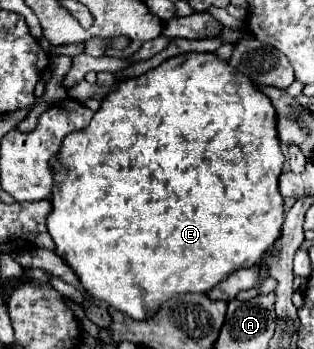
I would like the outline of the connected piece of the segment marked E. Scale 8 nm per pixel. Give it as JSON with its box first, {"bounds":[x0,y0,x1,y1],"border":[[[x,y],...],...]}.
{"bounds":[47,52,285,320],"border":[[[187,52],[161,62],[157,68],[123,80],[117,90],[109,92],[87,128],[71,132],[63,140],[63,148],[53,160],[55,186],[53,186],[53,210],[47,218],[47,228],[55,240],[57,254],[79,274],[85,290],[99,302],[115,306],[127,312],[135,320],[149,318],[159,306],[181,292],[209,292],[215,284],[223,282],[231,272],[239,268],[251,268],[261,262],[263,252],[273,246],[281,234],[283,224],[283,196],[279,194],[277,178],[281,174],[285,156],[275,130],[275,108],[267,96],[235,66],[221,60],[213,52]]]}

